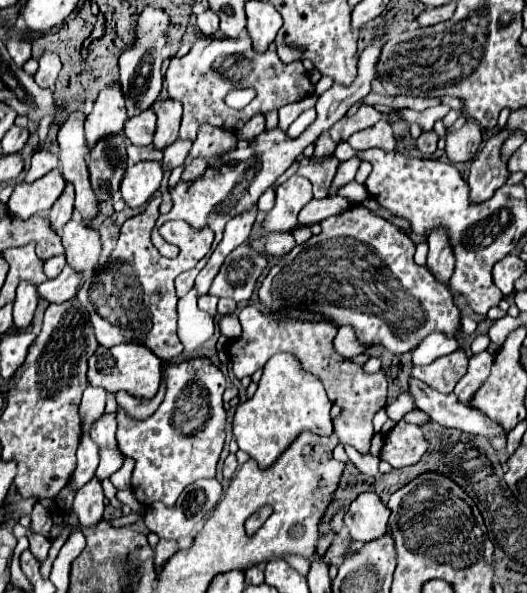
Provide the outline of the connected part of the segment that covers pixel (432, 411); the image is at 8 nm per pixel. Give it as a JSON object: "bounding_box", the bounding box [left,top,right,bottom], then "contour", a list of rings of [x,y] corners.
{"bounding_box":[410,379,506,437],"contour":[[[416,379],[410,381],[412,395],[416,395],[416,405],[420,411],[428,413],[432,421],[440,423],[442,427],[460,429],[470,435],[482,435],[482,437],[500,437],[506,435],[504,427],[490,419],[488,415],[480,411],[472,411],[466,407],[454,393],[440,393],[436,389],[430,389],[424,383],[416,383]]]}

